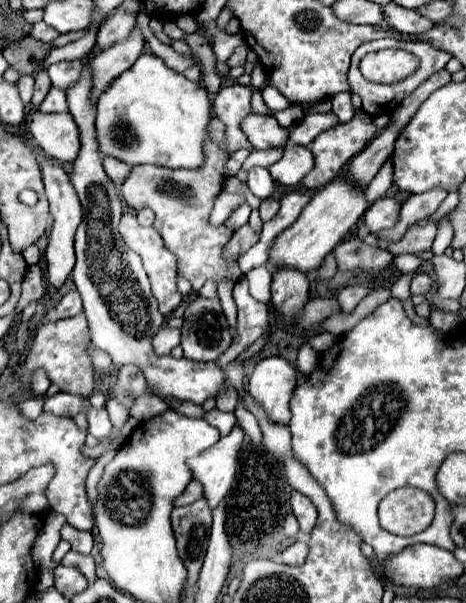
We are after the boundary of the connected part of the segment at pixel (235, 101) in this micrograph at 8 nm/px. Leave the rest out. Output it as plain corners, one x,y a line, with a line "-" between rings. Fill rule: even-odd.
234,84
221,88
213,102
215,116
225,124
225,152
233,154
241,148
253,150
253,146
241,136
239,122
241,118
251,113
251,95
253,90
250,86

